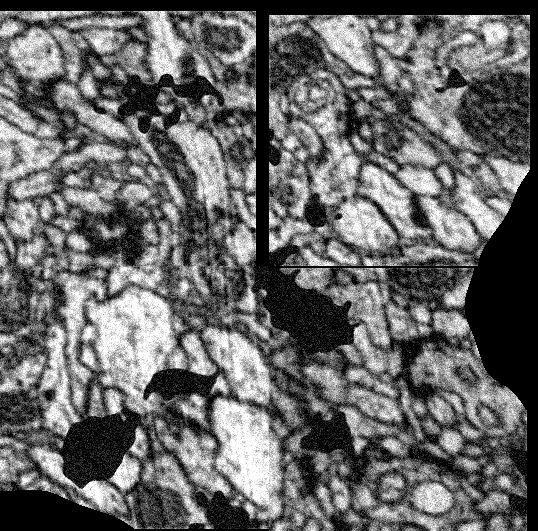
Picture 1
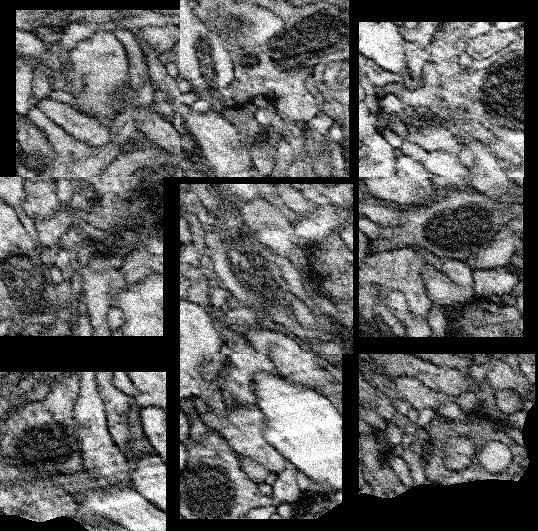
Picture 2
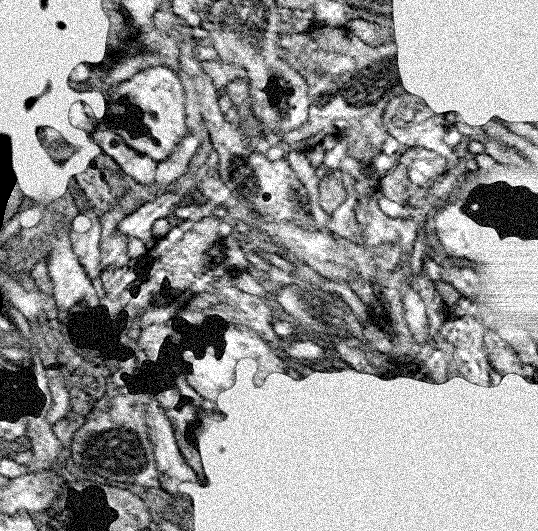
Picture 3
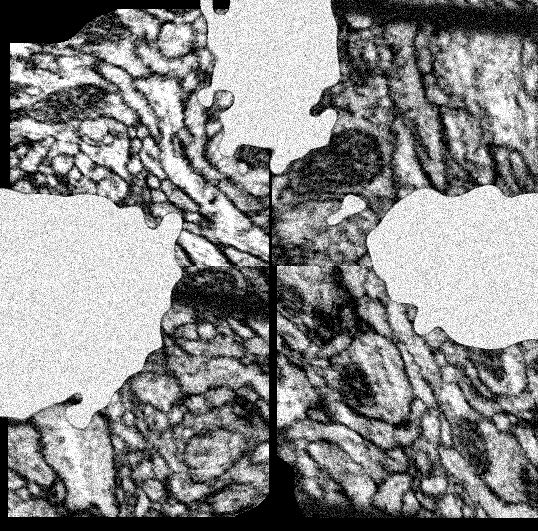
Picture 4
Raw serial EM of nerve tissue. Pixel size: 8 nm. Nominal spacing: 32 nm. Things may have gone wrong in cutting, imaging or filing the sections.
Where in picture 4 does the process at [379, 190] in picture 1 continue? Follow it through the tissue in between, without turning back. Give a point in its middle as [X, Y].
[208, 258]

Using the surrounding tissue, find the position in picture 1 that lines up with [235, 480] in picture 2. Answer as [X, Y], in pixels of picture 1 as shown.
[187, 510]

